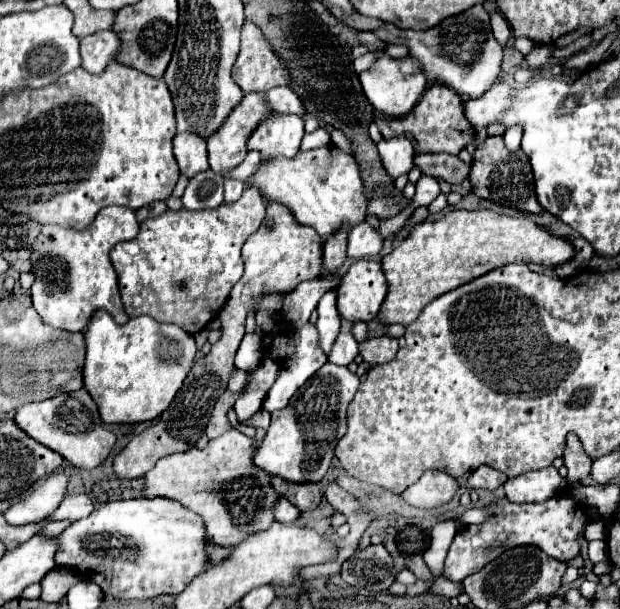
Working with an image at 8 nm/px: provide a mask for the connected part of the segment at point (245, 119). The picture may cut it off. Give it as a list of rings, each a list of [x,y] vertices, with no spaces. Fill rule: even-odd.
[[[249,93],[249,95],[245,95],[243,101],[239,103],[239,107],[235,107],[235,111],[231,111],[231,115],[223,123],[223,127],[211,139],[207,139],[211,171],[223,175],[223,173],[231,171],[233,167],[237,167],[247,155],[247,139],[259,127],[259,123],[269,119],[271,115],[275,115],[275,109],[265,101],[263,93]]]

